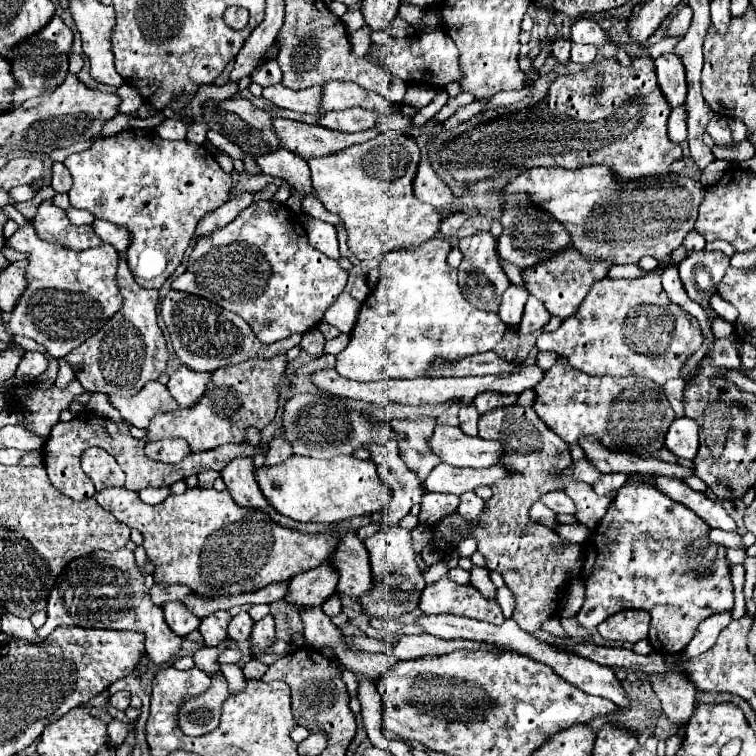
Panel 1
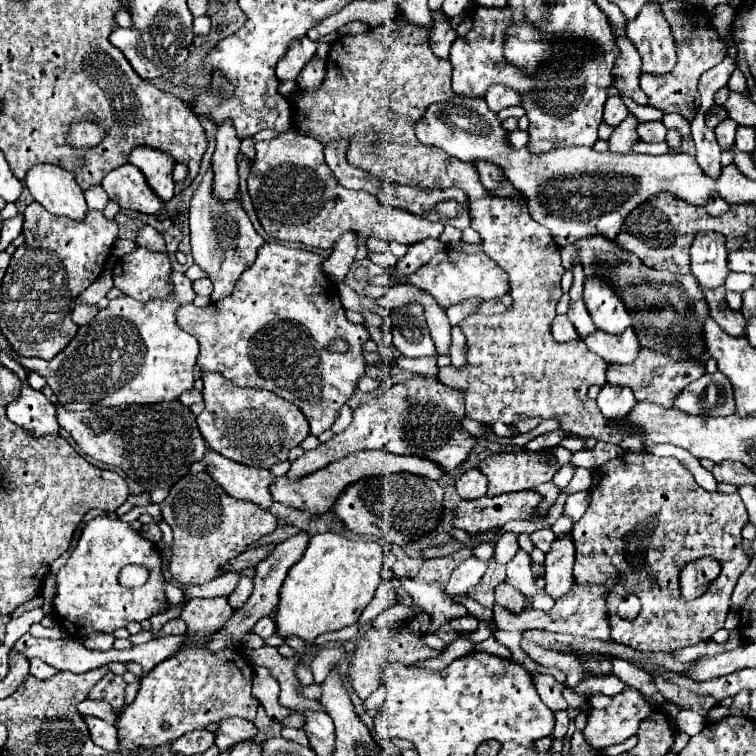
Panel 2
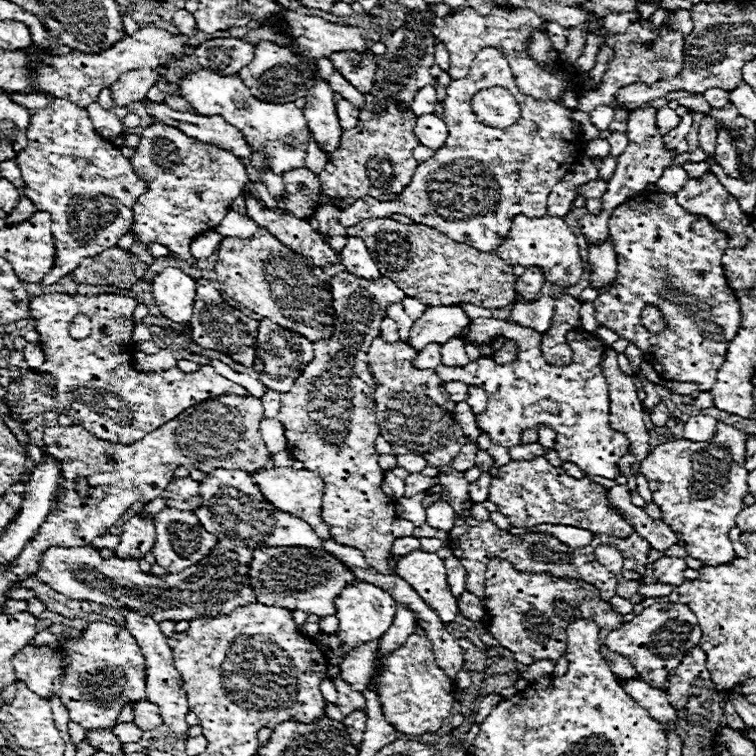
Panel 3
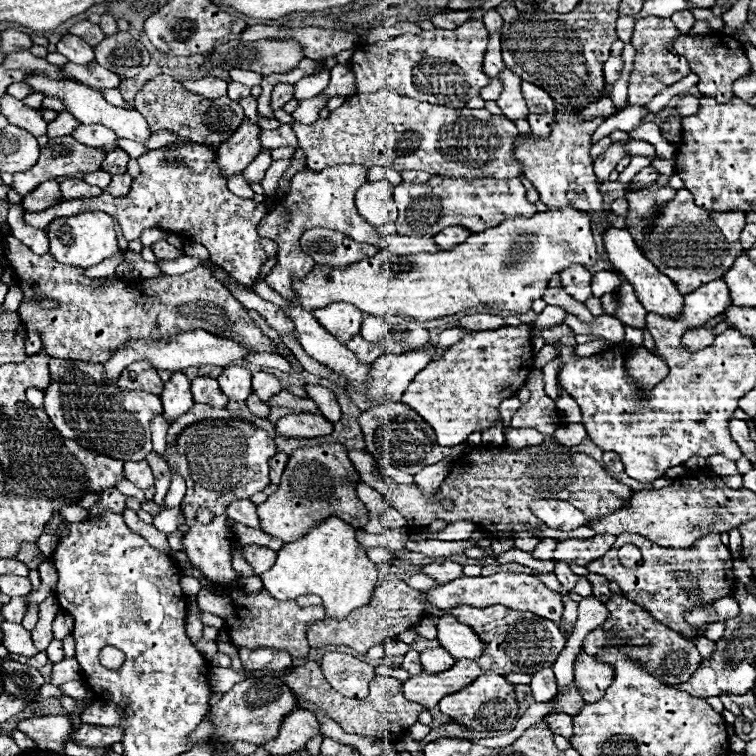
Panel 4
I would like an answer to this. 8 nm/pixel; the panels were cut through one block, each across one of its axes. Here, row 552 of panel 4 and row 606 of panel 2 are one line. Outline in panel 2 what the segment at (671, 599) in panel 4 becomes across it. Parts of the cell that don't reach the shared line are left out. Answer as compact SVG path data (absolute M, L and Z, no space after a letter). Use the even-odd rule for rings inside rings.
M624 452L616 460L610 460L594 470L594 480L590 486L590 506L580 522L572 528L572 538L576 544L576 564L574 578L580 584L604 584L610 588L606 596L606 614L610 622L610 638L614 642L626 644L642 652L672 652L684 646L694 646L706 642L712 634L724 628L724 620L730 612L730 596L740 578L748 568L750 558L742 548L742 528L748 522L746 508L738 494L706 492L700 488L692 472L680 464L676 458L658 458L654 454L632 454ZM666 484L674 484L678 490L678 500L666 500ZM714 556L722 564L720 576L714 580L712 590L706 590L704 602L682 602L680 600L680 570L696 558ZM628 594L636 594L642 602L642 610L636 620L622 620L616 612L618 602Z

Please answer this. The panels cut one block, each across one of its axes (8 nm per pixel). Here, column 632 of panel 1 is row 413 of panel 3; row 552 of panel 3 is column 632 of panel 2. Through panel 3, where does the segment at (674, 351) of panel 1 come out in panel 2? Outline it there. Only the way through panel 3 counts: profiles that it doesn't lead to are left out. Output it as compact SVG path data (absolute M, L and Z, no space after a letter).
M640 348L640 356L636 358L634 364L626 364L626 366L618 366L612 364L608 366L608 382L616 384L616 386L628 386L632 388L636 400L640 402L652 402L664 408L672 408L676 396L680 390L684 390L692 380L698 380L704 374L704 364L692 356L680 356L680 360L672 360L672 356L668 352L652 352L650 348L644 350Z

